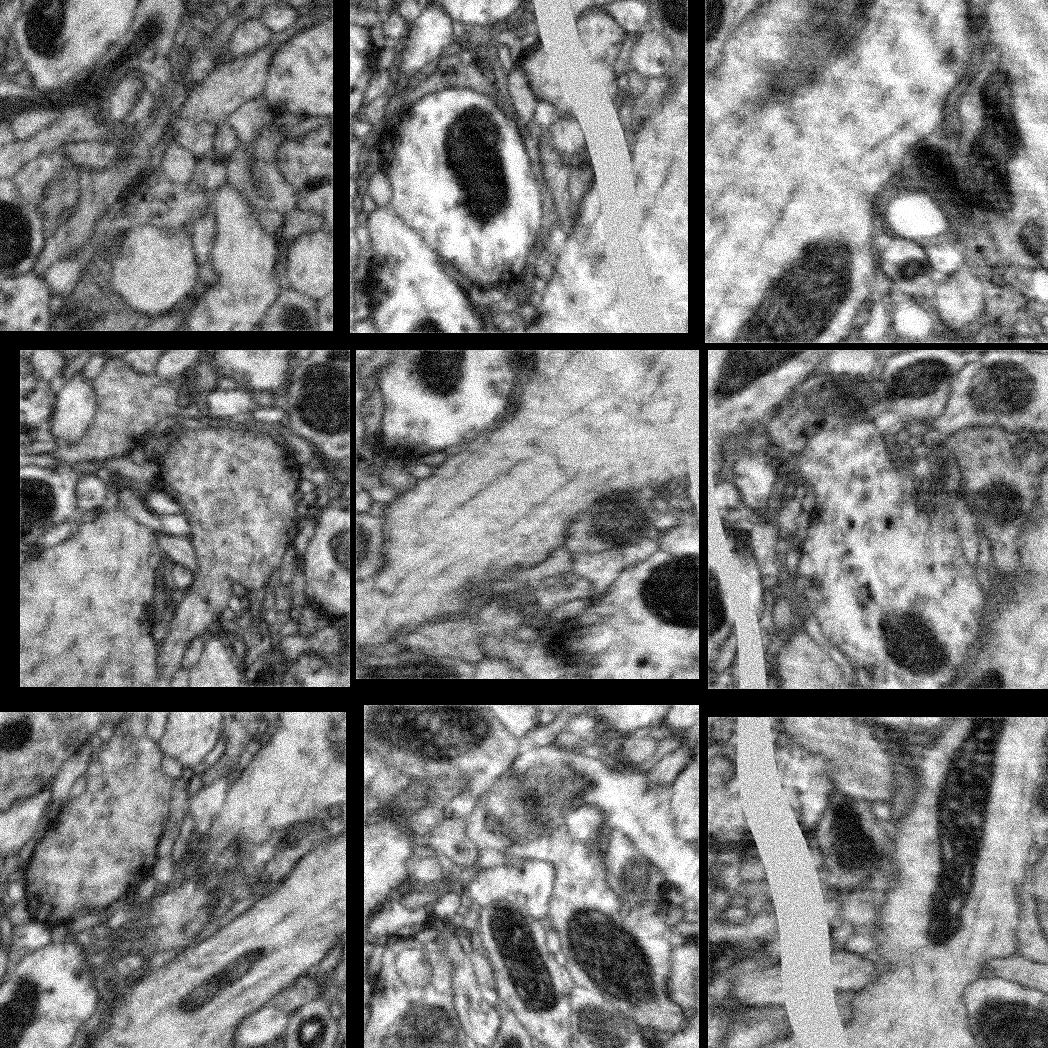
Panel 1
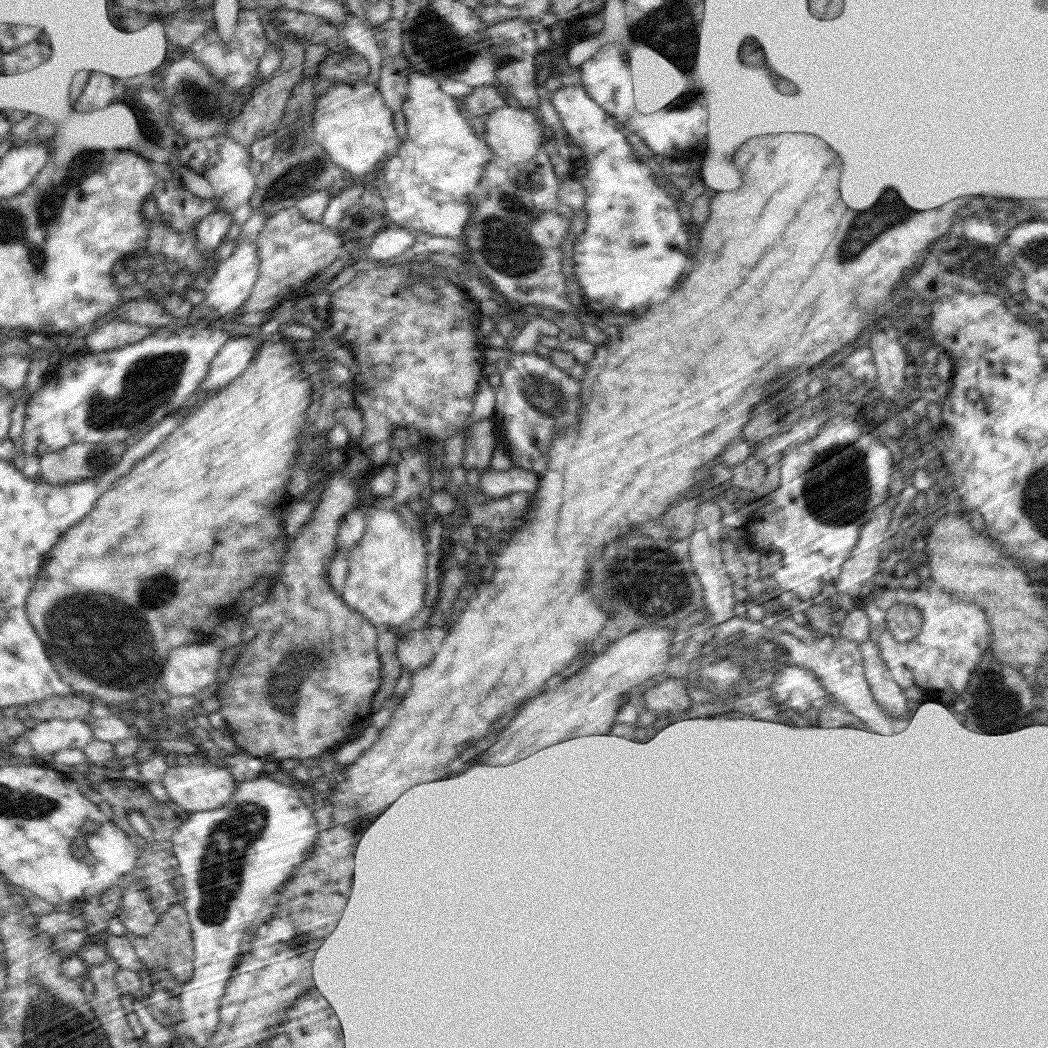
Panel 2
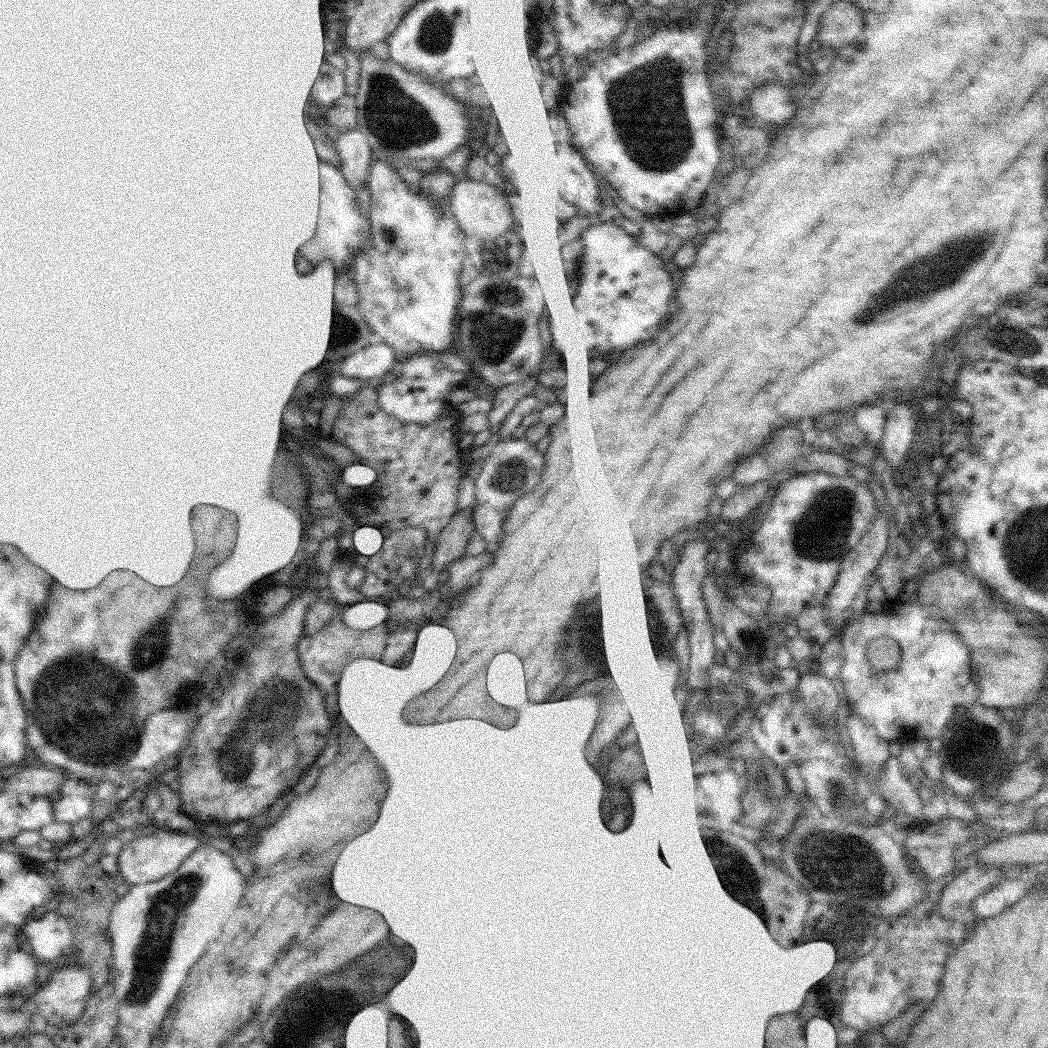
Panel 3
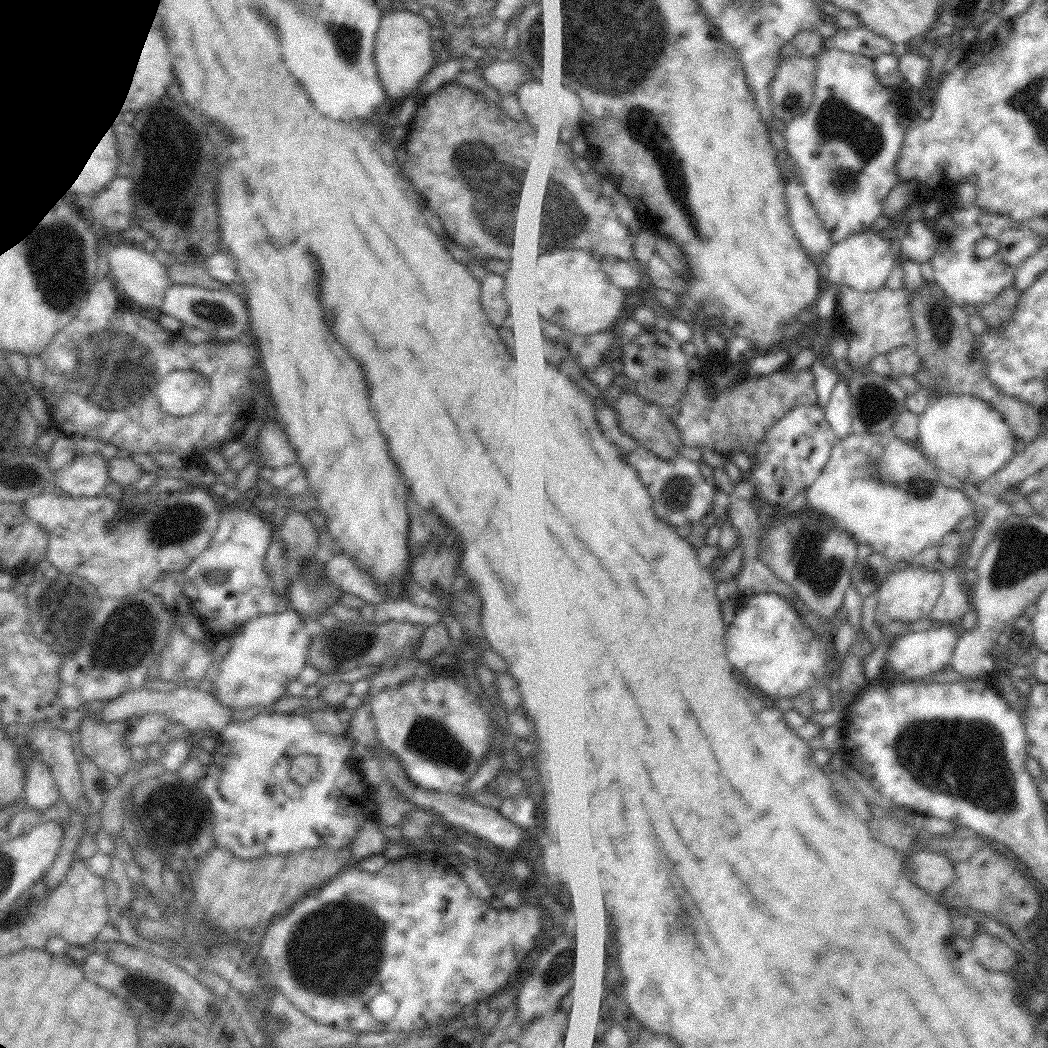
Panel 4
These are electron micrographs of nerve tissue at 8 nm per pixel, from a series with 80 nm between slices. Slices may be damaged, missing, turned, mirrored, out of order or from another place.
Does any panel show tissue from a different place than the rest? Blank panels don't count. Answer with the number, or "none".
none

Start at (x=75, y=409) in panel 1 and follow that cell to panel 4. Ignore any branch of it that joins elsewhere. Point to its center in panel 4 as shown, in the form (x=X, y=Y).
(x=863, y=261)

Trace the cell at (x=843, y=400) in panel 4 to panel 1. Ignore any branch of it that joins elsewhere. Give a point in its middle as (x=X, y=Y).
(x=223, y=403)

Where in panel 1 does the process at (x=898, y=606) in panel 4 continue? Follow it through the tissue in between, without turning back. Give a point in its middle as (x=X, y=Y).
(x=314, y=262)

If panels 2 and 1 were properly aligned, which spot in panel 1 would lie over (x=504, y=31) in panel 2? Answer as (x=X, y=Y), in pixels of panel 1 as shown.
(x=324, y=144)

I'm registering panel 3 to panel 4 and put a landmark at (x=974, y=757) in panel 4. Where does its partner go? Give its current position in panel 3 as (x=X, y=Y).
(x=641, y=98)

